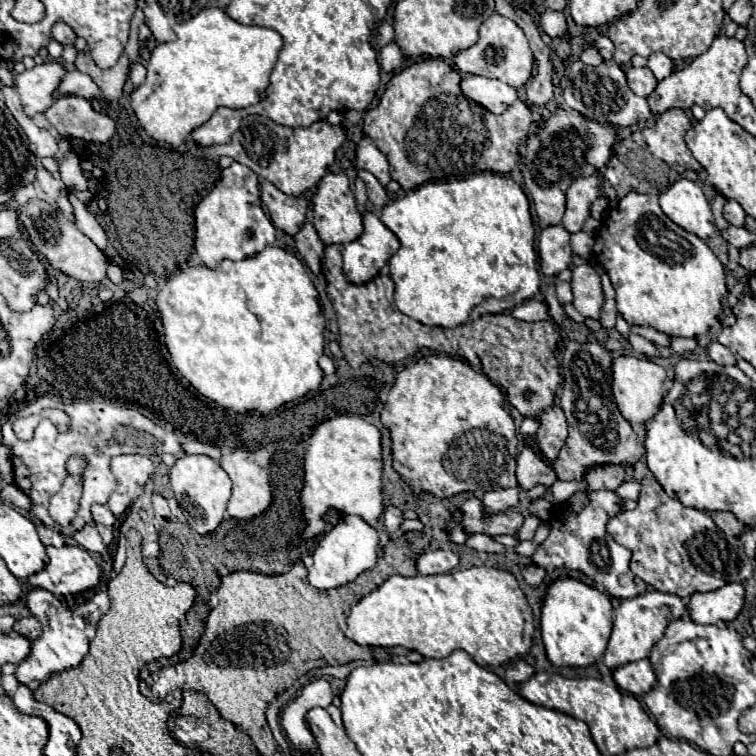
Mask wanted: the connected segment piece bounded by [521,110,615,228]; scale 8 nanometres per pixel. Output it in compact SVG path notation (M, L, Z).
M557 110L549 120L543 122L541 132L527 140L521 174L543 228L561 224L565 214L565 190L577 176L591 176L607 164L613 140L613 126L601 126L575 110Z

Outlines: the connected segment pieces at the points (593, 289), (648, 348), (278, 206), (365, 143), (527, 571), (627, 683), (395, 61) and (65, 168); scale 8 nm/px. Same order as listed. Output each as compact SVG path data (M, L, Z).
M589 264L573 268L573 306L587 318L599 320L605 296L601 288L601 278Z
M631 334L631 336L629 336L629 344L633 346L633 350L637 350L637 352L645 354L647 358L657 358L657 356L659 356L657 346L655 346L653 342L645 340L645 338L643 338L643 336L639 336L639 334Z
M261 182L259 190L273 224L287 234L297 234L307 220L307 202L303 198L283 194L271 182Z
M363 136L357 148L357 168L359 170L369 170L373 176L377 176L377 180L385 186L391 176L389 176L389 164L387 158L377 150L377 146Z
M527 564L527 566L523 568L523 576L525 576L525 582L527 582L529 586L537 588L537 586L543 584L547 572L545 572L543 568L537 568L537 566L533 566L533 564Z
M649 660L625 664L617 670L613 670L613 678L621 690L625 690L637 698L645 696L647 692L651 692L651 688L655 688L655 670L651 668Z
M391 42L379 50L379 64L385 72L395 72L403 66L403 54L395 42Z
M73 150L67 152L61 162L61 180L73 192L87 190L87 178L83 176L83 170L79 166L79 156Z

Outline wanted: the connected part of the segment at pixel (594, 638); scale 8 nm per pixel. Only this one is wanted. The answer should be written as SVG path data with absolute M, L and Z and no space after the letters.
M571 578L557 580L549 586L541 608L541 636L551 664L571 668L587 668L595 664L607 648L611 628L613 606L603 592Z

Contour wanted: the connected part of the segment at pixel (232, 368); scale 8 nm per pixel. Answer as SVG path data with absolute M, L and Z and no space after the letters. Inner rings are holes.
M267 246L263 252L243 258L243 260L223 260L217 268L205 268L205 266L195 266L195 268L187 268L181 270L177 274L173 274L165 286L159 290L157 296L157 306L161 312L161 320L165 326L165 346L177 366L177 370L191 382L191 386L195 390L199 390L203 396L207 396L209 400L217 402L223 408L235 410L239 414L243 412L251 412L251 410L259 410L259 412L271 412L277 410L279 406L297 400L301 396L305 396L311 390L317 390L321 380L323 380L323 370L319 368L317 360L321 358L323 350L321 350L321 340L323 340L323 348L325 348L325 338L321 338L323 330L325 330L325 318L321 314L321 306L319 306L319 298L317 298L317 290L309 278L309 272L305 270L303 262L289 254L287 250L279 248L279 246Z

